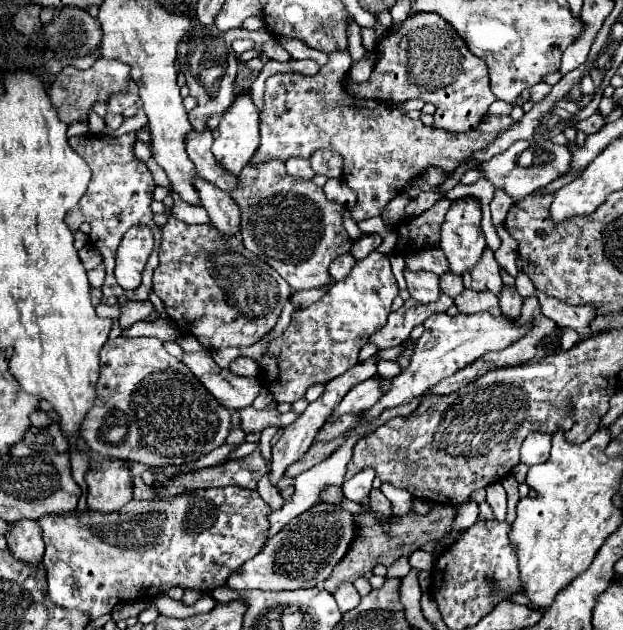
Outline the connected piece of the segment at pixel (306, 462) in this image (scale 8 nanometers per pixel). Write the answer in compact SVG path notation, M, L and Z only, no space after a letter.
M326 441L326 443L314 443L306 453L304 457L300 457L296 463L292 463L288 469L286 469L286 475L288 477L296 477L308 469L312 469L314 465L318 465L320 461L324 461L324 457L328 457L328 453L332 453L332 449L336 449L336 443L334 441Z

